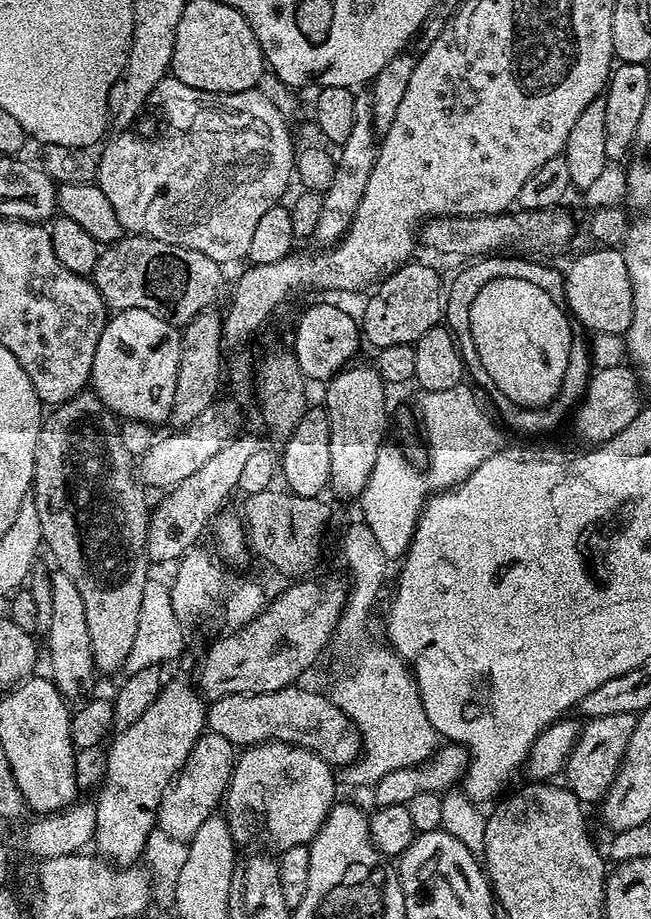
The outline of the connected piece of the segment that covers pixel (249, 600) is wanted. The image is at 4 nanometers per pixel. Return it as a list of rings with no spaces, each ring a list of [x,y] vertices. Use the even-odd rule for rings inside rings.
[[[194,546],[178,562],[176,578],[170,584],[174,614],[177,615],[182,625],[189,626],[195,620],[210,615],[215,608],[224,608],[224,616],[234,624],[232,626],[248,624],[264,611],[268,602],[268,594],[265,594],[256,581],[234,573],[237,571],[224,570],[224,562],[217,553],[210,548],[208,550],[200,547]]]

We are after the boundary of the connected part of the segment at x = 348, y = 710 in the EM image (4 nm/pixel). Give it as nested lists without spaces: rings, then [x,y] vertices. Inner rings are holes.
[[[356,520],[345,530],[342,548],[351,574],[350,589],[332,639],[339,666],[328,696],[351,718],[360,733],[361,758],[347,767],[346,776],[352,783],[370,788],[386,774],[431,757],[440,738],[426,718],[416,678],[409,666],[393,649],[376,644],[368,634],[372,606],[384,584],[390,557],[383,553],[379,541],[362,520]]]

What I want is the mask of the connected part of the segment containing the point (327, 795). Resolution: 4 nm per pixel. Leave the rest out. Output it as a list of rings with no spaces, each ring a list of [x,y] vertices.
[[[270,740],[263,744],[253,744],[245,747],[244,752],[239,753],[232,770],[232,779],[228,782],[226,793],[226,819],[228,829],[232,831],[232,839],[237,845],[248,844],[260,828],[268,835],[270,843],[276,850],[283,850],[290,846],[302,846],[311,844],[318,834],[318,830],[324,824],[328,811],[337,803],[336,776],[333,765],[313,752],[310,748],[301,748],[299,744],[290,744],[282,740]]]

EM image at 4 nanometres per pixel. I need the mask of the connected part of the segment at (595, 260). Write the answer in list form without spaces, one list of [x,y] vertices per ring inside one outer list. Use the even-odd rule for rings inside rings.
[[[596,246],[593,252],[582,253],[564,272],[564,293],[568,299],[567,311],[577,325],[585,324],[589,333],[619,336],[627,333],[630,318],[634,314],[634,298],[630,274],[626,270],[626,258],[619,247]]]

